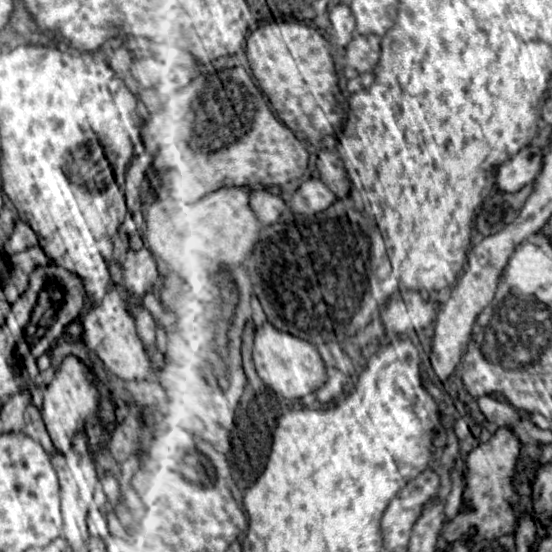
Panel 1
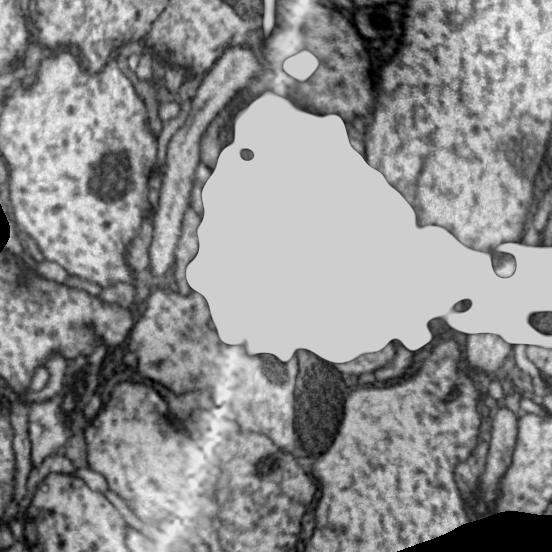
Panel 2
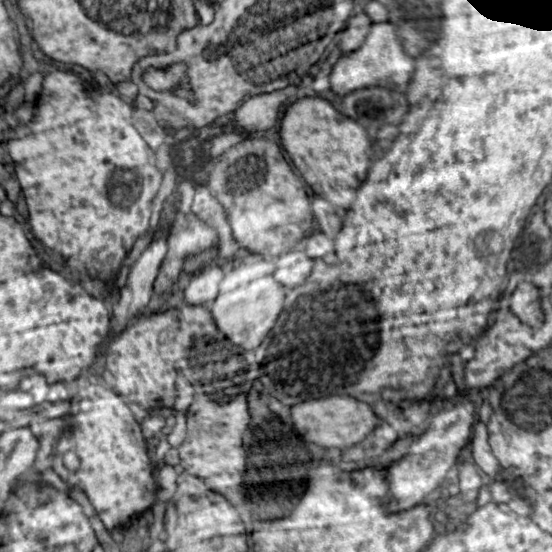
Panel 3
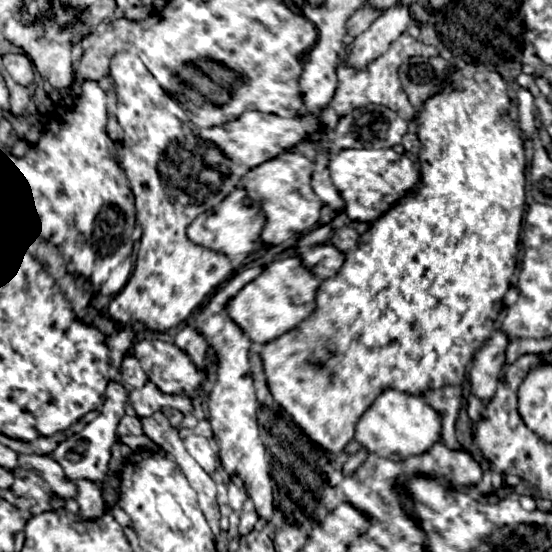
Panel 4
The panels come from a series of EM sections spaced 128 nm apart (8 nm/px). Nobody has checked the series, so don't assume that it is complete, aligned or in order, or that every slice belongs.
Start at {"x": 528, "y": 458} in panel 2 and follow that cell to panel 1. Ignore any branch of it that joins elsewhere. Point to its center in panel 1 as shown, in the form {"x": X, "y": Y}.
{"x": 491, "y": 468}

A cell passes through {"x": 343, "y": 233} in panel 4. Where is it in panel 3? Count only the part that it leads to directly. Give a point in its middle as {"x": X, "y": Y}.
{"x": 319, "y": 248}

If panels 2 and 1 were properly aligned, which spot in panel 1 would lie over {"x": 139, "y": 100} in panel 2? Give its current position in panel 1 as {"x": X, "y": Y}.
{"x": 131, "y": 94}

